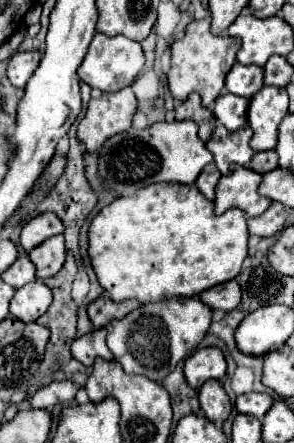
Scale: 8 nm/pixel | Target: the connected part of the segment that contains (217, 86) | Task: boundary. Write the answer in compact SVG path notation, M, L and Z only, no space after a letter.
M211 16L191 22L185 28L185 36L171 44L171 70L167 72L167 80L171 96L179 102L183 102L191 92L197 92L201 94L203 104L209 106L223 92L223 80L235 64L235 54L241 46L241 40L229 36L213 36L209 32L209 24Z

